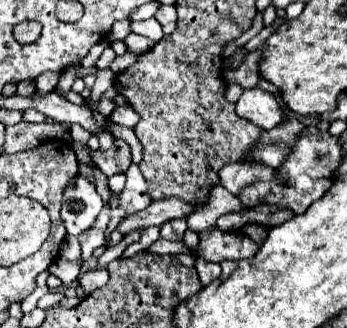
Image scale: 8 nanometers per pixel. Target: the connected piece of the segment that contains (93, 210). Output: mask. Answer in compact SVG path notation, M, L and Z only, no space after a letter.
M75 176L65 188L61 218L71 236L79 236L89 226L93 226L97 214L103 208L103 200L89 178Z

